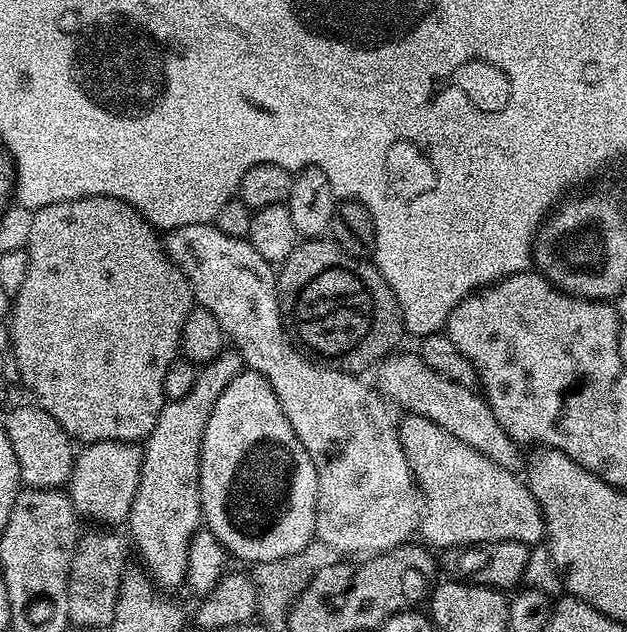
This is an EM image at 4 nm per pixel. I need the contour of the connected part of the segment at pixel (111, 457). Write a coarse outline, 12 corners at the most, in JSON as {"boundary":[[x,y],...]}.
{"boundary":[[132,442],[83,446],[68,494],[83,519],[129,518],[143,465]]}

